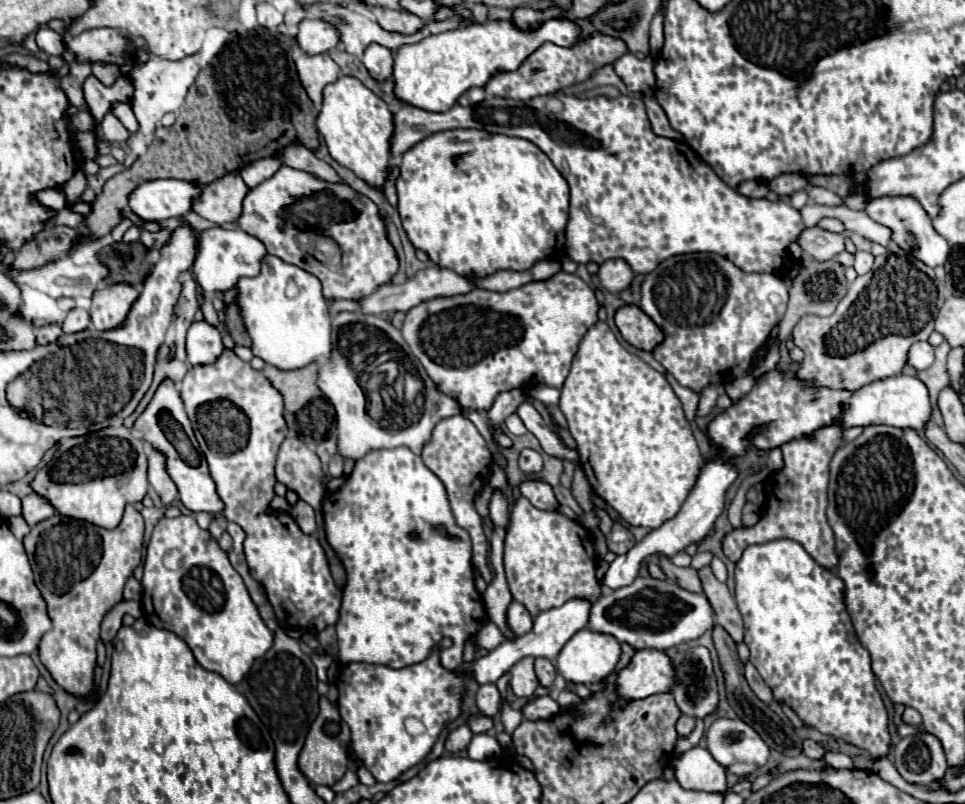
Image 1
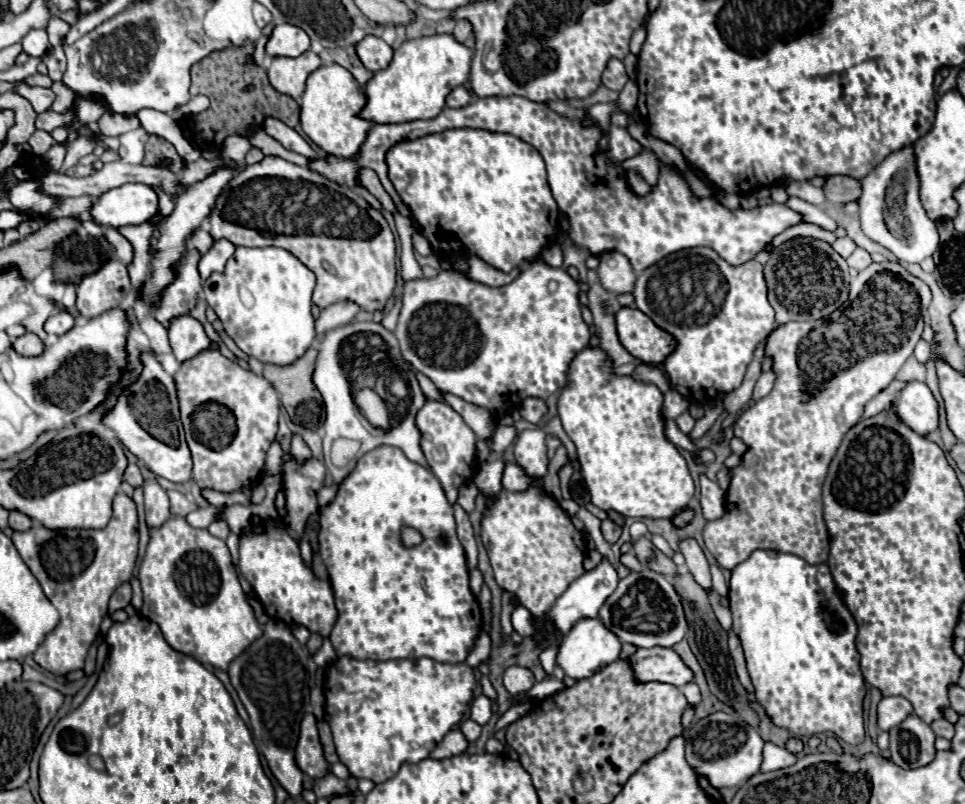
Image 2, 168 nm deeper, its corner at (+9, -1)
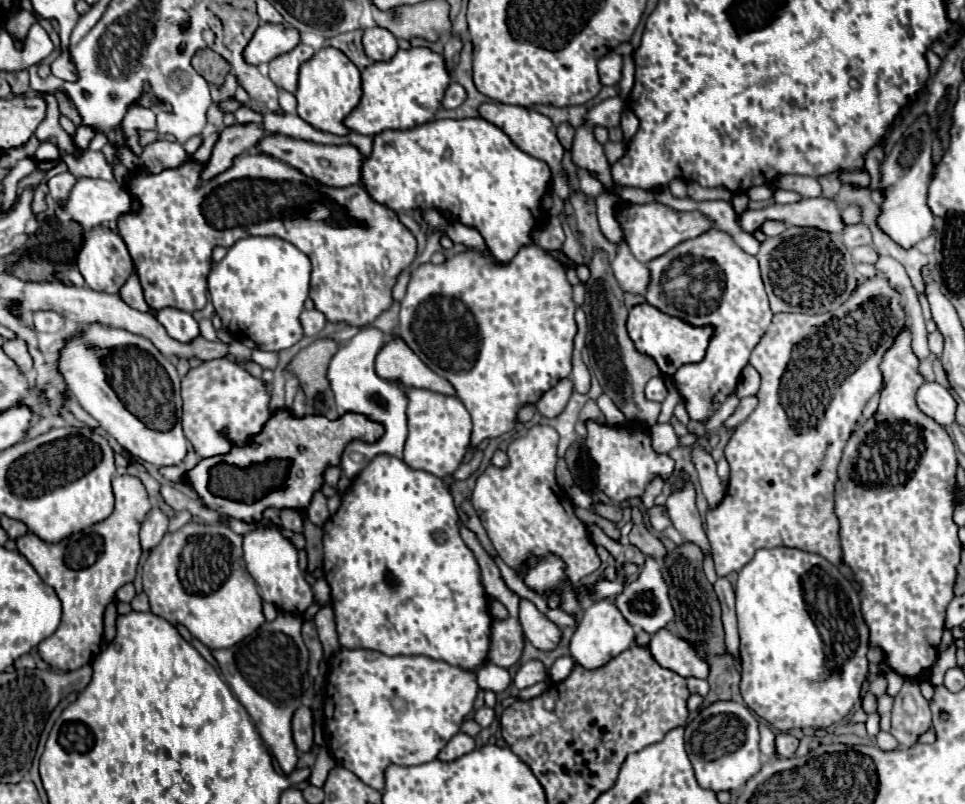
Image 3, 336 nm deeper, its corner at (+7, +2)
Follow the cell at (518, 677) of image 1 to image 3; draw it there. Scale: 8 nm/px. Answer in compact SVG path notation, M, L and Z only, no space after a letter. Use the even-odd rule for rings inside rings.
M530 660L530 662L524 662L518 668L518 672L514 676L514 684L516 684L518 690L524 690L524 688L528 688L528 686L532 686L536 682L546 680L546 678L548 678L546 666L540 660Z

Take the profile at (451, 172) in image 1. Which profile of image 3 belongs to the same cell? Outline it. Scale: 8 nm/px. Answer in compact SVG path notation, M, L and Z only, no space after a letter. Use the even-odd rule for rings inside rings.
M484 118L432 120L410 130L380 132L374 136L372 154L362 162L362 184L374 202L392 210L442 208L444 212L450 212L454 220L480 230L486 246L500 262L510 262L522 246L532 244L532 228L546 220L542 196L548 190L550 178L552 172L546 162L516 148L498 126Z

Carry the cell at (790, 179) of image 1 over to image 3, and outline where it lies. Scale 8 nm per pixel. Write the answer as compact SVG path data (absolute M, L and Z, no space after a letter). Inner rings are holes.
M845 171L840 174L842 183L853 183L861 186L867 186L870 183L870 175L866 171Z

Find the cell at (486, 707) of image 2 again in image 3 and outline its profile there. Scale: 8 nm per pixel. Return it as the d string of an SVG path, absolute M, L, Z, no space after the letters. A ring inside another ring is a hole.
M484 706L484 708L480 708L480 710L474 712L474 720L476 720L482 728L488 728L488 726L492 724L492 720L494 720L494 710Z

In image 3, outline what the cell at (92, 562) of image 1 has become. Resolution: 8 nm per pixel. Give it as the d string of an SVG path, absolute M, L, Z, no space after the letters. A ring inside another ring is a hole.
M130 474L114 476L112 492L116 506L106 520L56 544L46 544L32 532L16 540L18 552L34 566L38 576L56 590L62 602L62 622L58 630L38 644L40 658L50 668L62 672L78 670L94 660L100 652L106 606L116 602L116 592L120 586L136 578L136 568L142 554L138 532L152 508L152 502L140 478Z

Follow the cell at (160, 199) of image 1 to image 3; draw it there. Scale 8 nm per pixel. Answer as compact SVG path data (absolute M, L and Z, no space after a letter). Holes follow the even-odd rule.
M80 176L70 190L62 210L84 230L114 222L126 212L138 210L138 202L118 182Z

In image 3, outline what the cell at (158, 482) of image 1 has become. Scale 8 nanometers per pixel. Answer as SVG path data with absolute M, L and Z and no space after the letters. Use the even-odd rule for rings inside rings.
M152 508L142 524L142 530L140 530L140 546L142 550L152 550L154 546L160 544L160 540L164 538L168 530L168 518L160 512L160 508Z

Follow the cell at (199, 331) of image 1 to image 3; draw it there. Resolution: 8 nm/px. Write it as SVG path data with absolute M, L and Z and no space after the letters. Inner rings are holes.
M162 308L162 310L158 310L156 312L156 320L178 342L190 342L190 340L194 340L200 334L198 322L192 318L192 314L176 310L176 308Z

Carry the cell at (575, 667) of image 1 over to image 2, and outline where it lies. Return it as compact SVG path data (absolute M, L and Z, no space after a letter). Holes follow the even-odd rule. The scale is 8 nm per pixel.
M582 619L580 623L576 623L576 627L572 627L572 631L568 631L568 635L564 635L562 643L556 649L556 665L564 671L566 677L572 677L576 681L586 679L590 675L594 675L598 669L614 663L620 655L620 641L614 633L610 633L600 619Z

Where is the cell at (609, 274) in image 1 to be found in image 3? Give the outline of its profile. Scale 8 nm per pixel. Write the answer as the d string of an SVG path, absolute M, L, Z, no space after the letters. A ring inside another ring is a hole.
M620 242L618 256L612 260L614 276L624 292L630 294L644 294L650 284L650 270L646 264L634 260L632 252L624 242Z

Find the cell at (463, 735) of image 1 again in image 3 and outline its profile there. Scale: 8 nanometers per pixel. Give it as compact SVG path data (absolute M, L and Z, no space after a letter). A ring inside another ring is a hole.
M458 732L458 734L446 744L446 748L442 748L442 752L438 754L438 760L442 760L442 762L452 762L452 760L456 760L456 758L460 758L460 756L472 752L472 750L474 750L474 738L472 738L472 736L466 736L464 732Z

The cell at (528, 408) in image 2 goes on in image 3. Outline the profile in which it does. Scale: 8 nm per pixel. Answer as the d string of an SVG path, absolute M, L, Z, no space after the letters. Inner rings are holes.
M570 378L560 380L550 392L546 392L546 394L536 402L538 412L540 412L542 416L546 416L546 418L558 416L558 414L564 410L566 402L568 402L568 398L570 398L570 394L572 394L572 390L574 390L574 384L572 384Z

